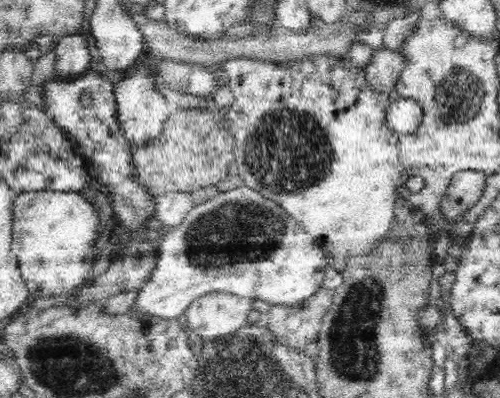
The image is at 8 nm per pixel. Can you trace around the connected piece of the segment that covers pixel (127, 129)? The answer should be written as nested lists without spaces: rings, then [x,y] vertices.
[[[142,62],[136,63],[136,66],[133,75],[123,75],[115,83],[118,119],[124,128],[124,137],[132,143],[134,150],[150,144],[154,138],[158,138],[162,134],[164,123],[173,109],[155,86],[155,80],[152,78],[155,74]]]

